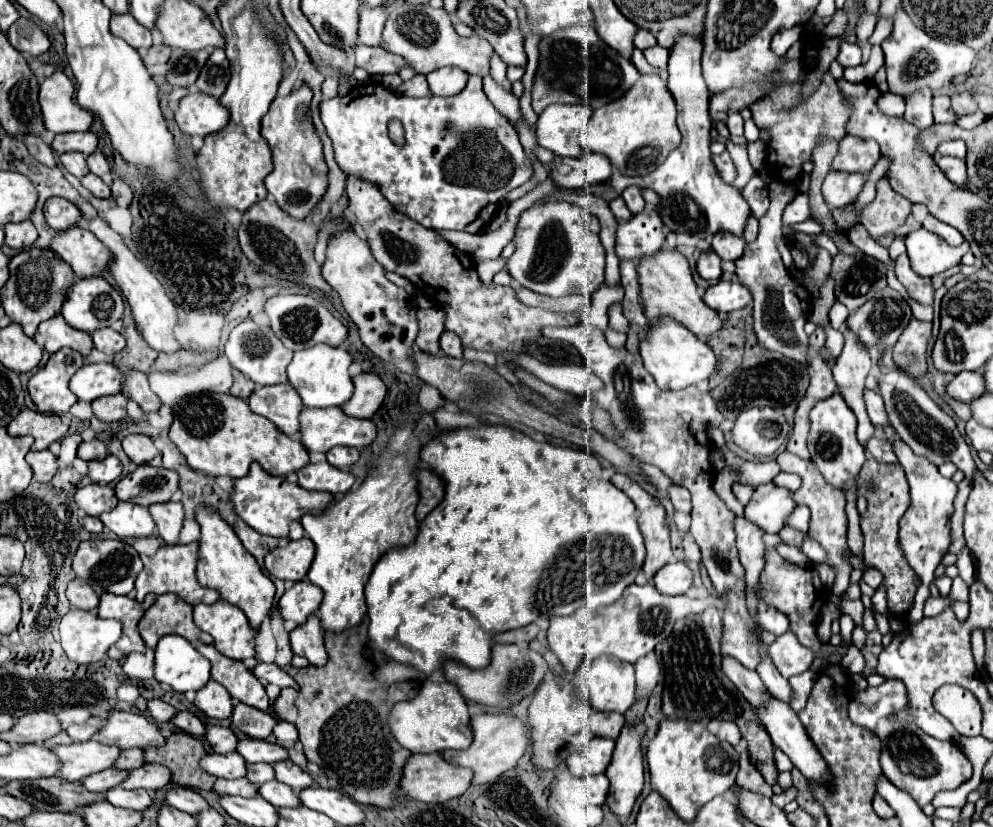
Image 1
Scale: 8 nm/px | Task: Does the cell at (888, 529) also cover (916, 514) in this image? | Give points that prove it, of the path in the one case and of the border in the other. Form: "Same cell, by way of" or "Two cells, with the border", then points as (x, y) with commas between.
Two cells, with the border (906, 476), (910, 489), (910, 506), (908, 506), (906, 513), (899, 521), (898, 546), (902, 549), (903, 559), (906, 559), (908, 564)

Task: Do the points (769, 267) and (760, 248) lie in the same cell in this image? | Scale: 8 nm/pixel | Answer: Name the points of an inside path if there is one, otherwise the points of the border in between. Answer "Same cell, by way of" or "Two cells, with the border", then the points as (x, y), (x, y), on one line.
Same cell, by way of (763, 258)

